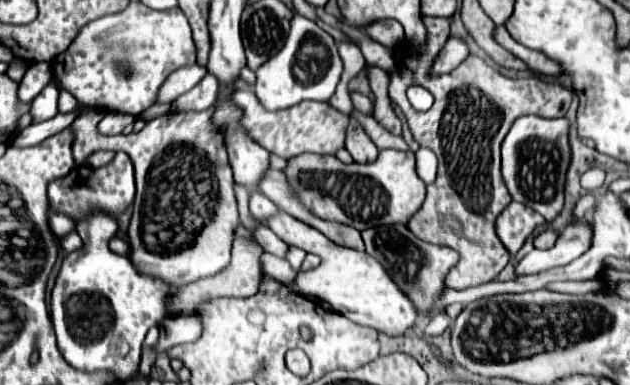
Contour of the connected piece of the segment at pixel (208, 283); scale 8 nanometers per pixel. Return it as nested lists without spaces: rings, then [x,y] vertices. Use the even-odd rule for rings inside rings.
[[[254,236],[236,238],[234,246],[232,246],[232,264],[216,276],[202,278],[202,280],[196,280],[192,284],[186,284],[186,286],[178,288],[176,296],[172,296],[172,300],[168,302],[170,312],[176,314],[176,316],[194,314],[202,304],[206,304],[208,300],[214,300],[214,298],[248,298],[248,296],[254,296],[260,288],[260,282],[262,282],[262,272],[260,272],[260,268],[256,268],[258,256],[262,252],[264,250],[258,246]]]

